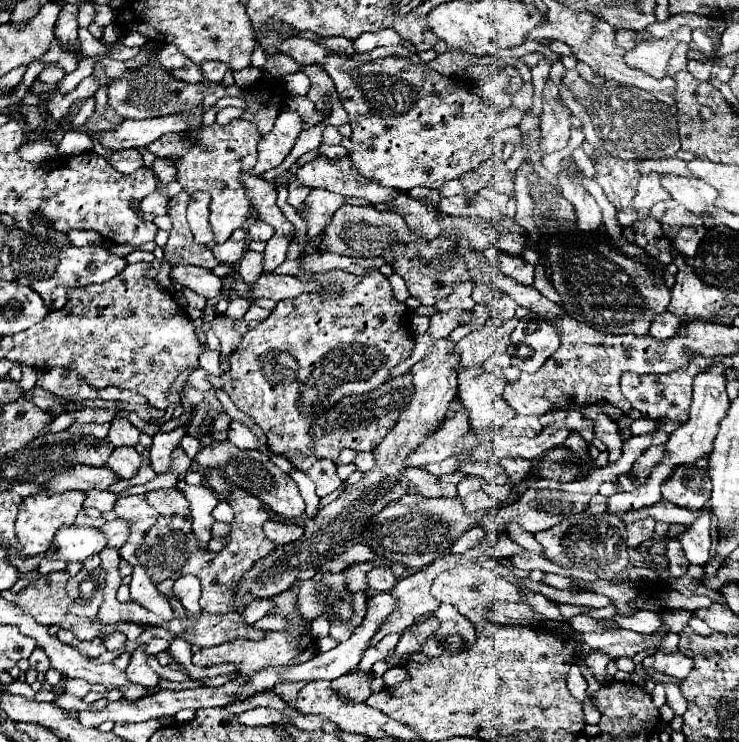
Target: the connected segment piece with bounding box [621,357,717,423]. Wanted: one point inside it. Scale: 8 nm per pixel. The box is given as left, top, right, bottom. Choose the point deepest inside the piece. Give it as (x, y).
(658, 396)

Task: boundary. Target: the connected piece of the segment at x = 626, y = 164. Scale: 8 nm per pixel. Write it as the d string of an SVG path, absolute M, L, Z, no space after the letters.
M599 153L595 169L597 169L597 183L603 187L609 201L617 209L627 207L637 193L639 183L637 161L623 161L619 157L605 157Z

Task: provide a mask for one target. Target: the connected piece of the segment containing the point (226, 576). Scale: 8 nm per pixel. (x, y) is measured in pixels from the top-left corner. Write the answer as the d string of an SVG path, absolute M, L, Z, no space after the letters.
M173 487L173 489L149 491L149 493L145 493L145 499L149 505L153 505L153 509L159 513L159 517L157 517L157 523L145 535L141 547L137 550L137 558L139 563L149 571L155 585L166 579L195 575L201 582L201 609L207 613L215 613L215 615L243 609L251 601L255 601L255 597L251 597L251 595L237 597L237 583L247 573L247 569L251 569L251 565L255 565L257 559L263 559L263 557L271 555L271 551L275 551L275 545L269 539L265 539L265 533L263 533L263 523L269 519L269 509L257 497L245 493L239 487L231 487L225 501L233 507L235 521L229 531L229 541L225 543L225 547L219 553L199 547L199 541L193 537L193 529L191 529L193 519L189 513L189 503L179 489Z

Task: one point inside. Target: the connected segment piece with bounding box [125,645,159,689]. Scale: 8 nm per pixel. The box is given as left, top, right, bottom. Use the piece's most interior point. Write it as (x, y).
(139, 672)

